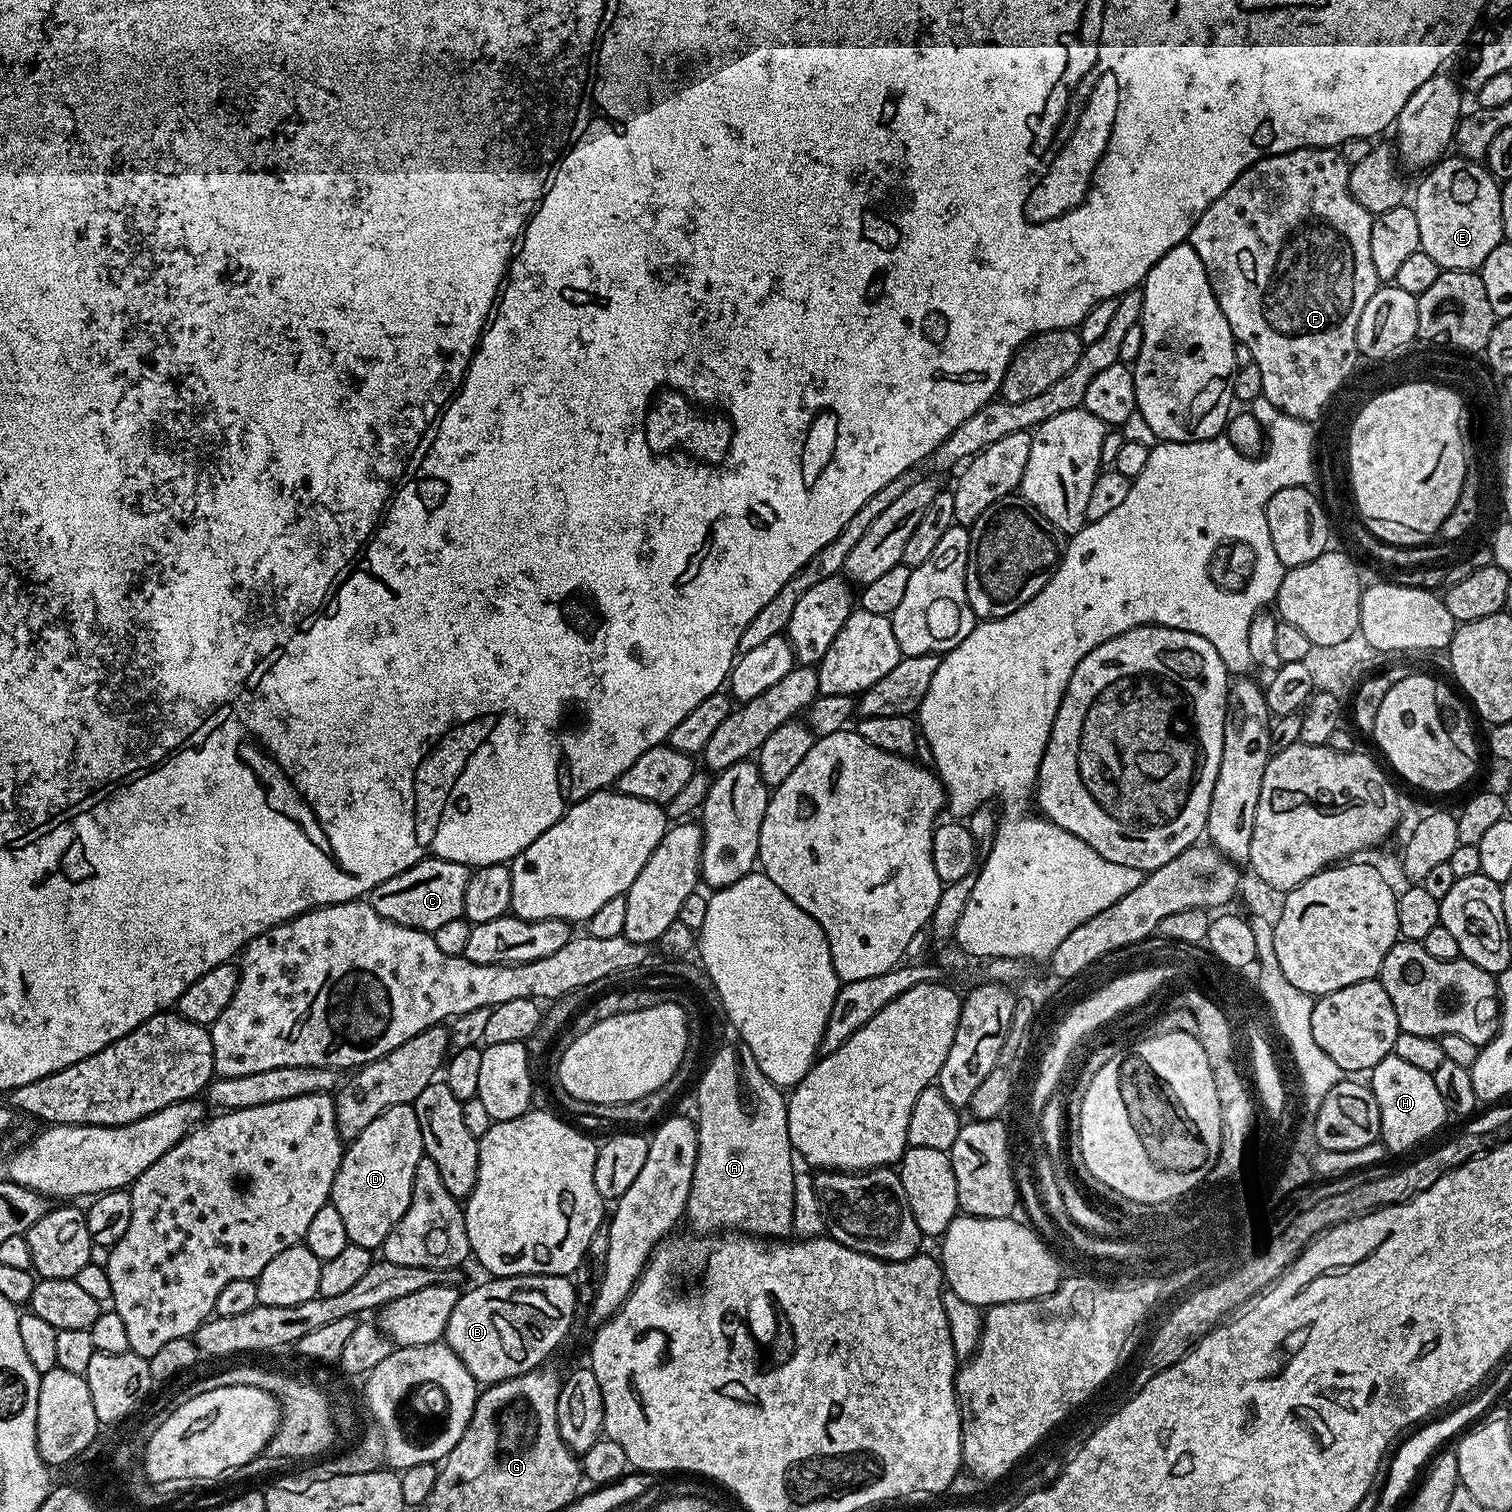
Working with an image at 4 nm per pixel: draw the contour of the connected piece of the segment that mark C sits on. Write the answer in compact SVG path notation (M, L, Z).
M429 858L379 884L370 894L370 903L379 916L390 922L434 933L446 922L463 917L469 875L467 864Z

